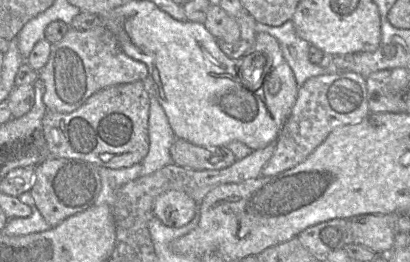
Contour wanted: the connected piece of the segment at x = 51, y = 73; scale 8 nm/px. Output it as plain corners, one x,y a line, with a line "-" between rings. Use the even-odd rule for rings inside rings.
98,26
86,31
70,28
59,42
51,44
48,61
38,73
45,86
43,103
47,111
71,113
101,89
143,81
148,77
148,68
126,55
111,31

